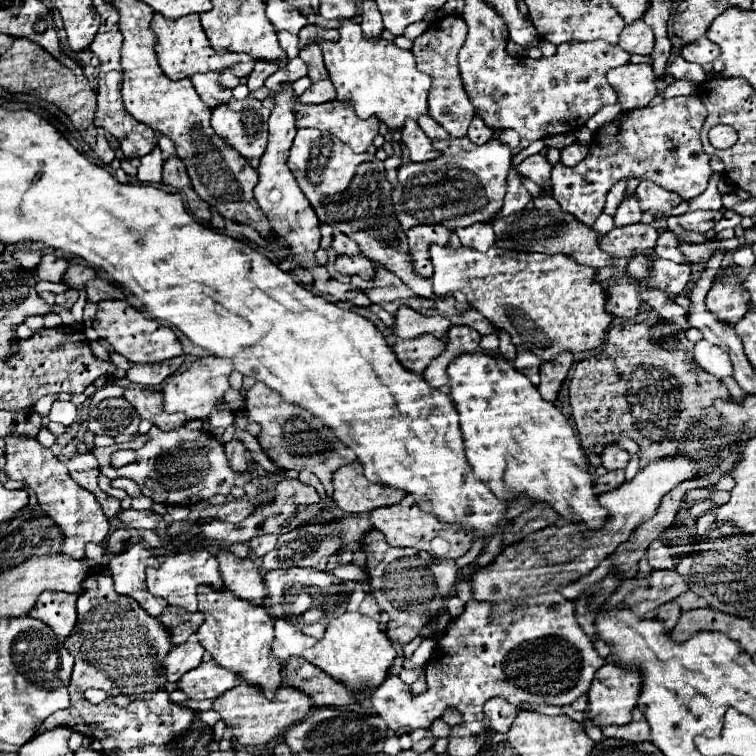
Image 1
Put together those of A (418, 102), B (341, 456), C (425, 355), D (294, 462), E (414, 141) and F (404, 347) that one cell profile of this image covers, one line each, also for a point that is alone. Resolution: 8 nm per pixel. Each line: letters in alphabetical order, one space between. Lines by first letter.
A
B D
C F
E

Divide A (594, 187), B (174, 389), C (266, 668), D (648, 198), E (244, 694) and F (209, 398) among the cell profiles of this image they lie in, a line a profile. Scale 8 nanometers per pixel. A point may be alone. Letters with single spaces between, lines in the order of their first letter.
A
B F
C
D
E

